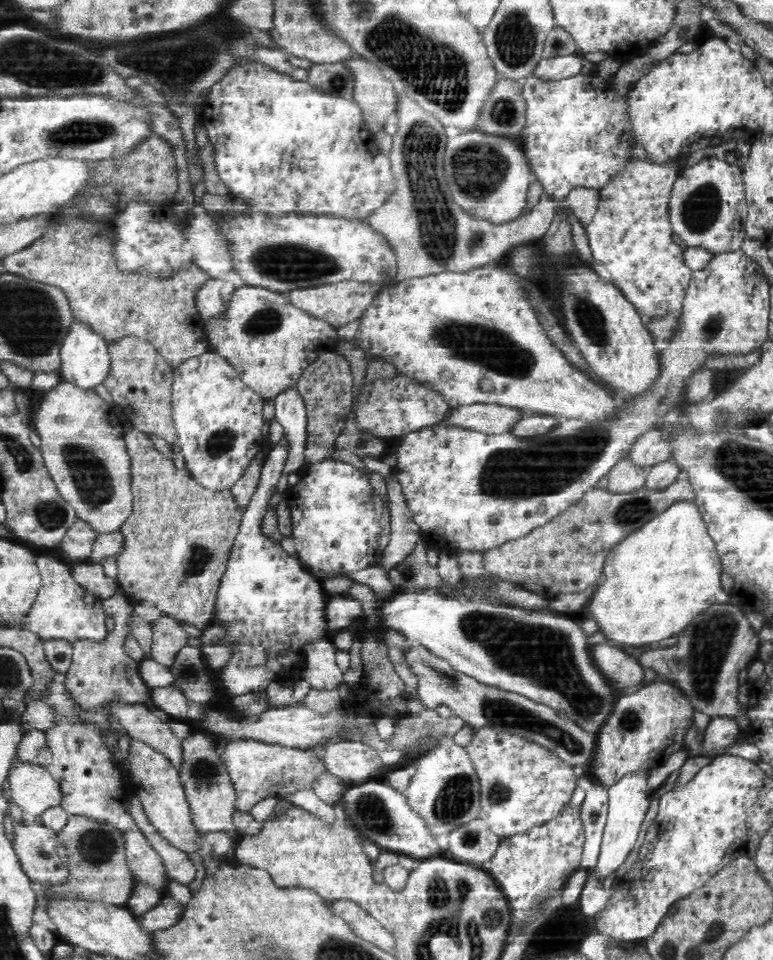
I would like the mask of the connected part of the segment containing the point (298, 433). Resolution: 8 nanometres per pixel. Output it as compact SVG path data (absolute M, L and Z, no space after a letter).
M295 388L282 391L274 398L274 404L275 421L282 425L286 441L286 462L276 492L285 493L289 487L288 476L298 474L308 466L305 455L309 435L308 417L304 401Z

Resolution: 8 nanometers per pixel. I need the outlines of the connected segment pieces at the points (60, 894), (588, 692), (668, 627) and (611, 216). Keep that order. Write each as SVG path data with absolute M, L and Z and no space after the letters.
M70 815L68 824L57 834L69 858L70 880L64 887L44 889L38 896L38 904L49 908L54 903L102 903L125 907L132 896L136 880L129 867L128 846L125 834L105 820L91 816Z
M435 589L399 596L397 594L393 603L390 599L379 600L385 629L403 633L412 642L428 649L434 656L446 659L456 670L477 678L484 684L523 694L556 711L566 711L568 718L574 719L590 733L598 732L615 706L613 690L590 660L586 632L570 618L549 612L526 612L488 602L471 602L460 594L443 596Z
M678 501L657 514L609 552L601 585L588 606L602 626L602 632L620 644L651 645L683 633L696 617L712 606L739 603L722 588L723 565L695 501Z
M631 159L599 189L598 206L592 224L585 228L593 257L610 272L625 297L650 317L683 312L693 281L685 250L674 243L670 223L670 197L678 180L677 166L655 166Z

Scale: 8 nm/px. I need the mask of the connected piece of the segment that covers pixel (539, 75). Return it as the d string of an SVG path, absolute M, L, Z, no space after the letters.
M581 55L542 59L532 72L532 77L542 82L561 81L580 75Z

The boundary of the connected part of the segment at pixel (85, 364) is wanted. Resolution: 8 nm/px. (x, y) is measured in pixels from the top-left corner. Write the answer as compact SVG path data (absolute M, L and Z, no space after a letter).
M80 321L74 323L70 329L60 352L62 362L62 381L69 382L82 390L94 391L95 386L105 386L109 376L112 375L112 357L109 353L109 344L102 337L94 334L88 325Z

